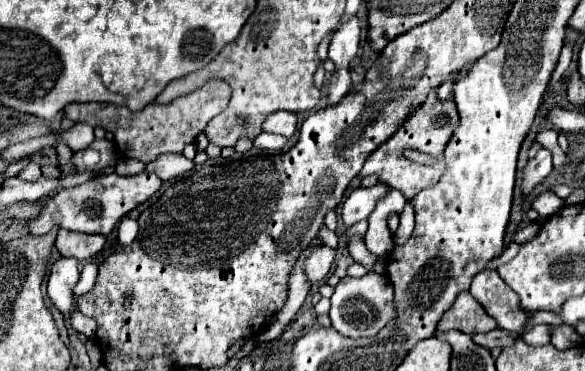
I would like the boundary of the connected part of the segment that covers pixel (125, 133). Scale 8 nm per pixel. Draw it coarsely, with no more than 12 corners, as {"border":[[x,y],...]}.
{"border":[[210,80],[166,106],[70,104],[64,114],[114,132],[122,158],[182,152],[228,106]]}

